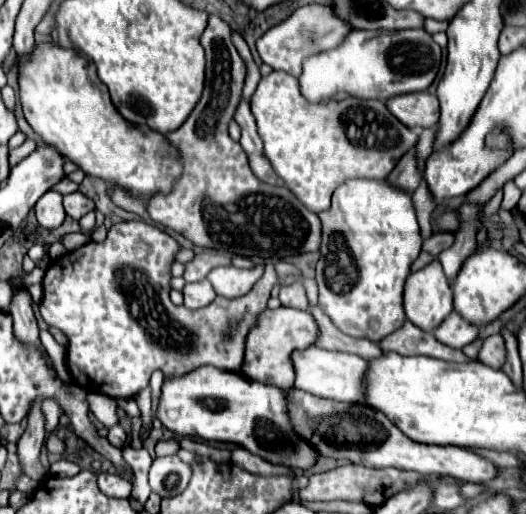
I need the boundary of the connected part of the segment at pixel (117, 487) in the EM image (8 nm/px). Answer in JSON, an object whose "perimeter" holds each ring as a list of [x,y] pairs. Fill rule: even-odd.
{"perimeter":[[[99,472],[97,474],[97,484],[101,488],[103,494],[113,496],[113,498],[127,498],[131,494],[131,484],[125,482],[121,476],[117,474],[109,474],[109,472]]]}

